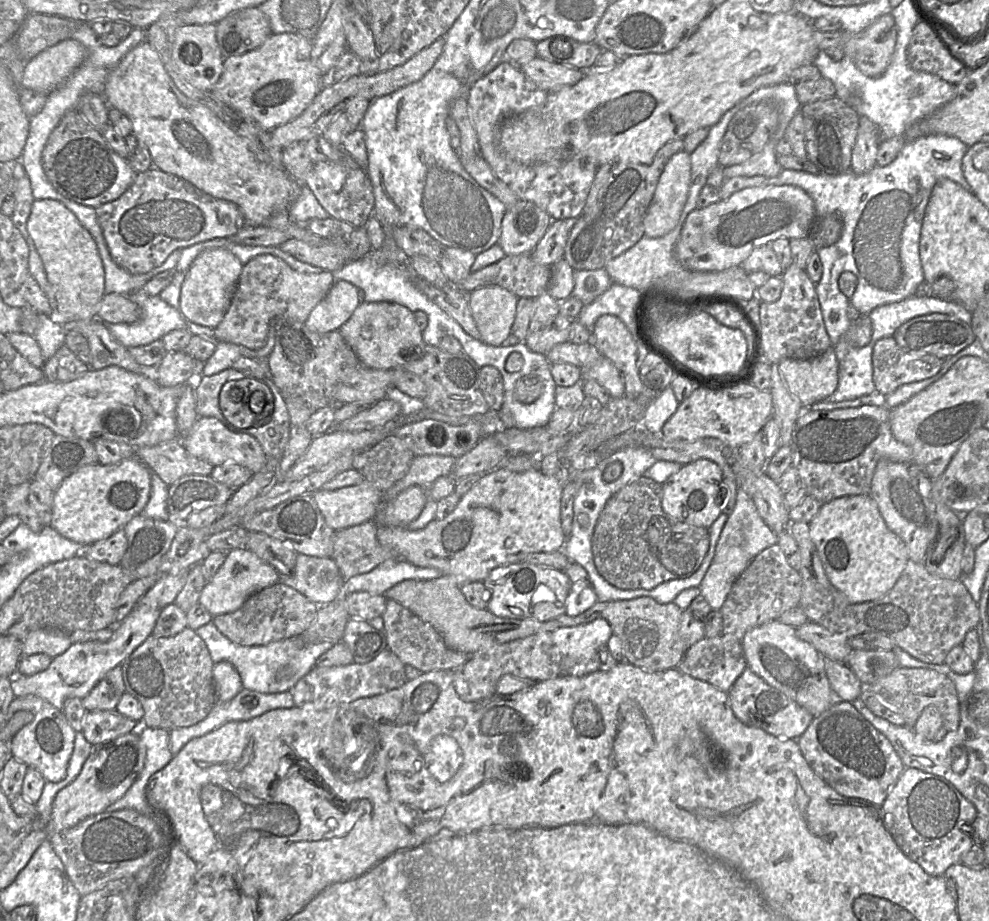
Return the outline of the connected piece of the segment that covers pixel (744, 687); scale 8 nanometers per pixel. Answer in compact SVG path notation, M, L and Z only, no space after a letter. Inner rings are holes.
M748 666L727 693L729 694L732 712L742 723L760 728L781 739L797 740L814 718L808 710L767 684Z

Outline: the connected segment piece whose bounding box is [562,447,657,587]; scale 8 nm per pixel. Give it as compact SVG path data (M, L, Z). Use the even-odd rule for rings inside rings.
M626 447L612 454L606 454L597 459L593 467L586 470L575 470L569 461L565 461L569 471L569 480L576 484L577 492L573 502L571 534L566 538L562 551L569 561L578 563L585 568L591 587L593 587L593 570L597 571L594 568L591 539L601 510L613 494L629 482L643 476L645 471L655 464L656 461L653 455L642 447Z

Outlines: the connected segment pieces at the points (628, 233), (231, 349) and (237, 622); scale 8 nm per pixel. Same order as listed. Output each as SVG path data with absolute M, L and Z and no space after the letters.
M683 138L664 144L649 164L616 164L606 183L601 188L596 215L586 219L583 213L572 222L572 228L565 246L563 259L574 270L595 270L604 268L613 258L636 244L644 235L644 216L653 198L659 177L667 161L675 153L684 150Z
M216 342L216 348L214 353L205 362L202 370L202 376L211 376L217 374L225 369L232 368L232 364L240 357L247 357L257 360L261 367L264 369L267 377L271 378L270 369L268 366L267 357L274 348L274 343L270 351L264 355L256 355L255 351L247 349L243 346L228 343L228 342Z
M278 581L251 595L236 611L215 616L212 621L231 642L242 646L260 646L299 636L315 620L318 607L294 588Z

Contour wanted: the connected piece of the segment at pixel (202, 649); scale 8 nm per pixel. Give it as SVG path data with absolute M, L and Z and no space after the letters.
M188 627L173 637L148 636L120 666L126 692L134 696L144 709L141 726L170 731L192 726L206 718L217 703L212 674L214 664L205 642Z

